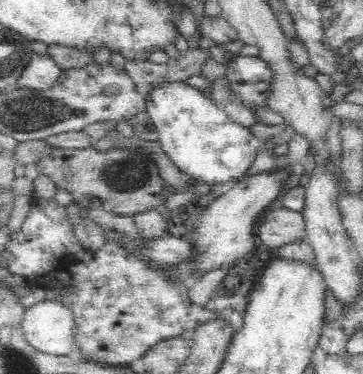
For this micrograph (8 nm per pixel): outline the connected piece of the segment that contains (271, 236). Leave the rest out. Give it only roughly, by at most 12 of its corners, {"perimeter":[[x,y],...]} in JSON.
{"perimeter":[[268,211],[257,234],[269,248],[307,239],[303,213]]}

